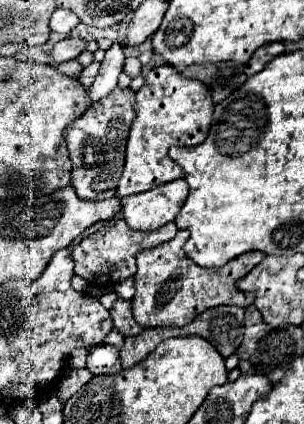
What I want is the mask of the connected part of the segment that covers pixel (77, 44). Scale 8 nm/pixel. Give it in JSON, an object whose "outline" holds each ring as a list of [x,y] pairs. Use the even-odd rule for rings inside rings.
{"outline":[[[67,38],[67,40],[61,40],[59,44],[55,44],[51,56],[55,58],[57,64],[65,62],[65,60],[73,60],[85,50],[85,46],[87,46],[87,42],[81,38]]]}

